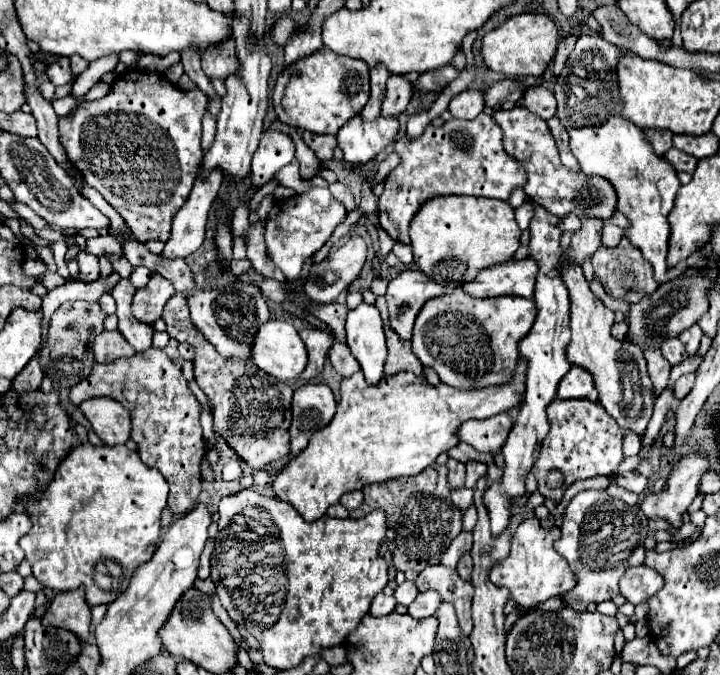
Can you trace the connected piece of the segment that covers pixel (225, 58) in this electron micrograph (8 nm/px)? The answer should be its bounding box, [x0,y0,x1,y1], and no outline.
[201,38,239,80]

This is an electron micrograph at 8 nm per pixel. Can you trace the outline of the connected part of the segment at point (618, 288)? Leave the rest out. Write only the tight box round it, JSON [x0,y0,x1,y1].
[591,238,659,304]

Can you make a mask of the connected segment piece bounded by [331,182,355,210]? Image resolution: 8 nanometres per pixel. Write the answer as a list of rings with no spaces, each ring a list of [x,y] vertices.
[[[341,182],[331,184],[331,192],[333,192],[333,196],[335,196],[339,202],[343,202],[343,204],[345,204],[345,208],[347,208],[347,210],[353,210],[353,208],[355,208],[353,194],[351,194],[351,192],[341,184]]]

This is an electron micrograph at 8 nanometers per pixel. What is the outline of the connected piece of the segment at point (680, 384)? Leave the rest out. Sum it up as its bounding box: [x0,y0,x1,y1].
[675,374,695,402]

